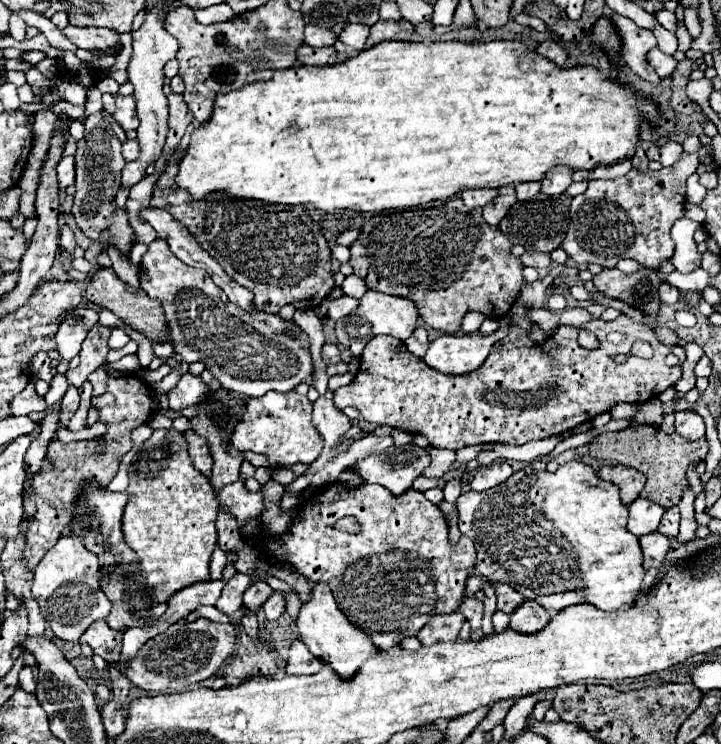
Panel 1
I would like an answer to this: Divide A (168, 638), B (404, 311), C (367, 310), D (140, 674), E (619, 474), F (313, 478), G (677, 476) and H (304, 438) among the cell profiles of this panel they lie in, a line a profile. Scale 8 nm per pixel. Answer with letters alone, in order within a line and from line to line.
A D
B C
E
F
G
H

